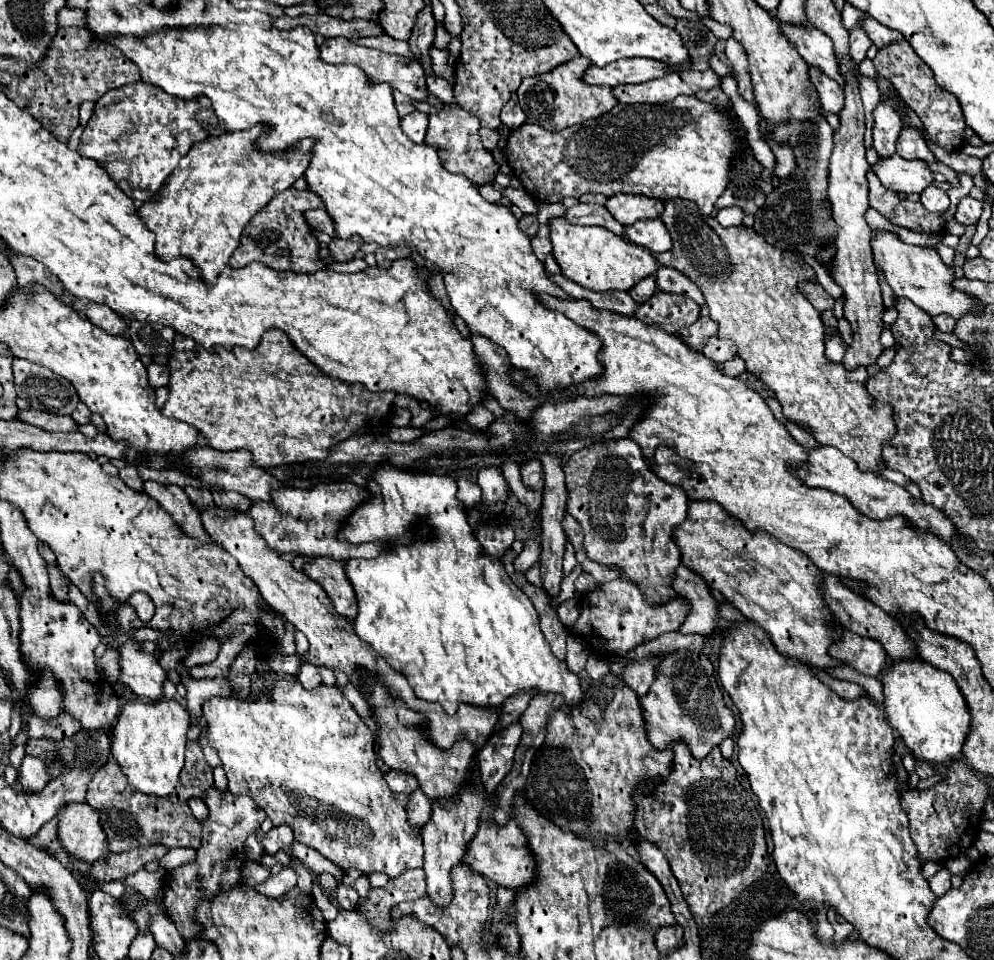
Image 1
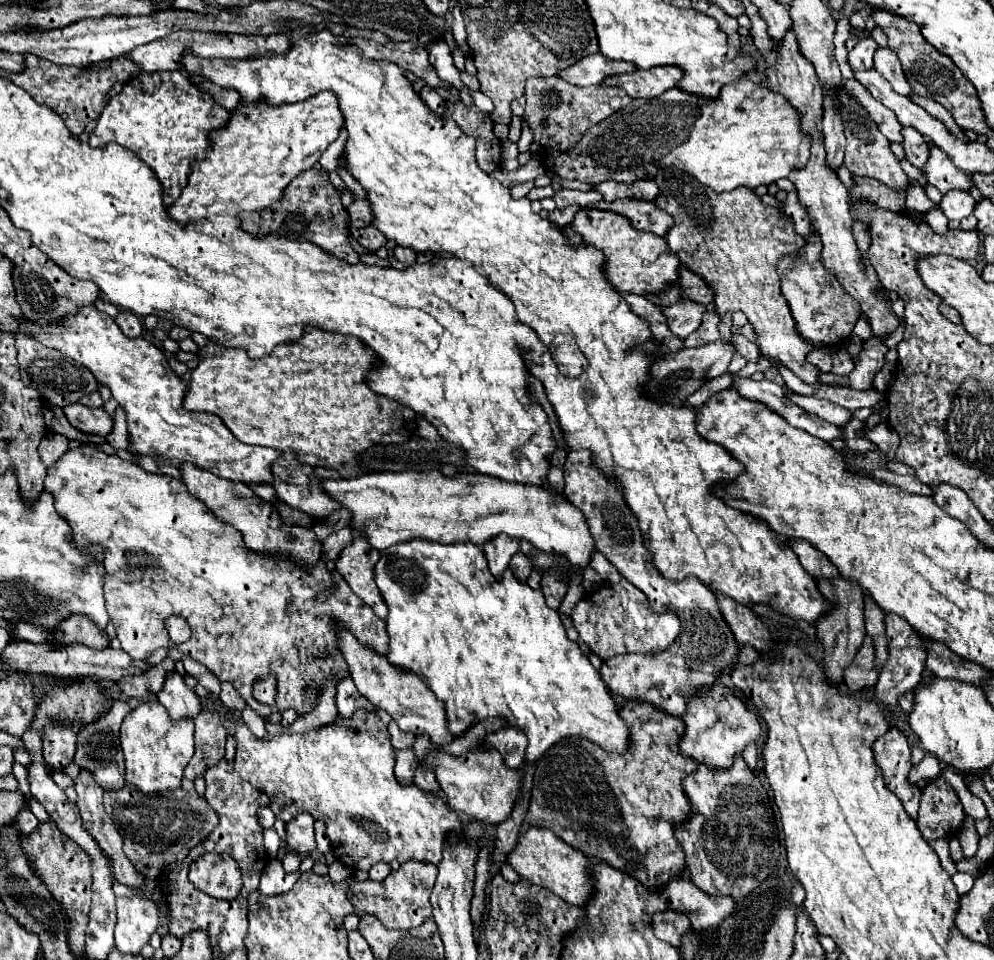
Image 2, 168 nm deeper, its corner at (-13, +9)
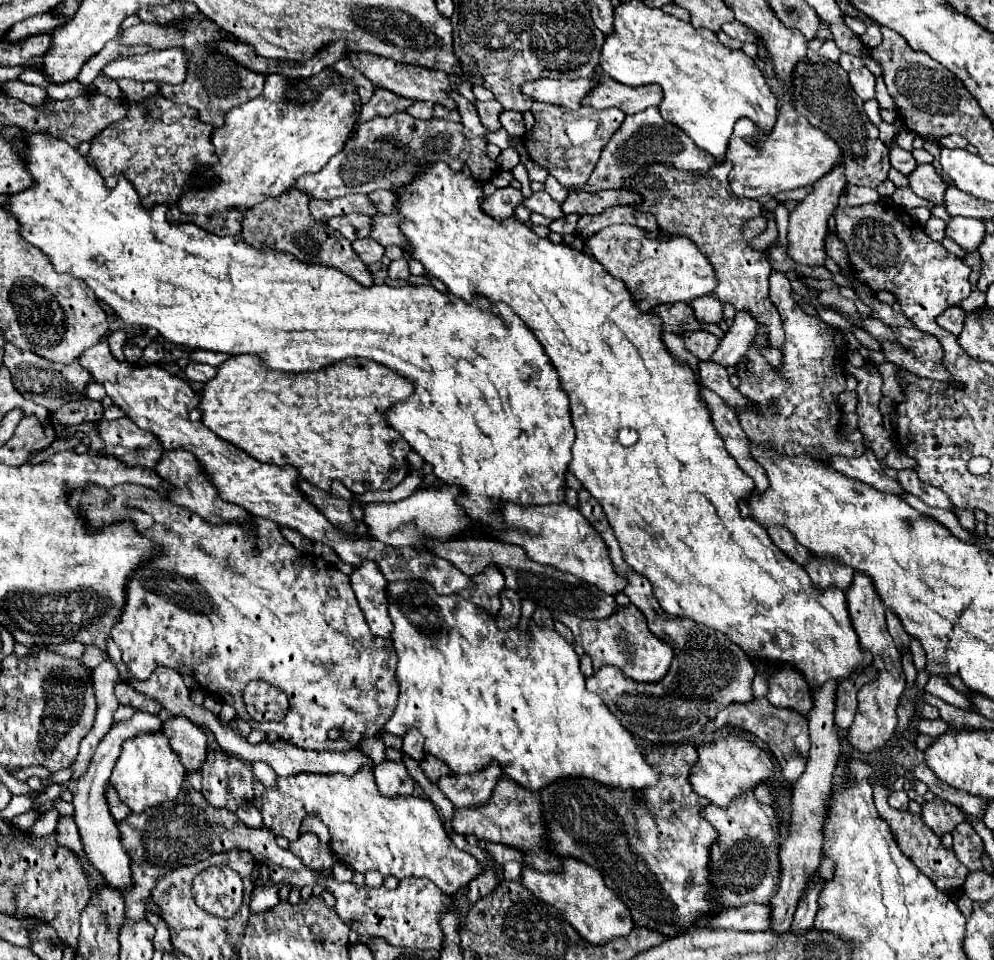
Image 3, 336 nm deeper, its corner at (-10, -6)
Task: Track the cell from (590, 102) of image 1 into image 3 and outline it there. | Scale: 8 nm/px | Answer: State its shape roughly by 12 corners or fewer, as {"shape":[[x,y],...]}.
{"shape":[[532,104],[528,156],[582,188],[620,128],[618,108]]}

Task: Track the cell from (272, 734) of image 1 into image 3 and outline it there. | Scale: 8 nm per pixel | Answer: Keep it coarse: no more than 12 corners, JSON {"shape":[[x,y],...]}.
{"shape":[[372,768],[296,774],[262,818],[294,842],[310,814],[354,872],[424,876],[454,896],[484,872],[428,798]]}

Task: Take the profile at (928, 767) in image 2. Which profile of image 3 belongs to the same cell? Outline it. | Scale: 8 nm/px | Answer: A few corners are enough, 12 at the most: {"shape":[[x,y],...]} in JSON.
{"shape":[[904,790],[890,792],[888,804],[896,810],[908,808],[908,794]]}

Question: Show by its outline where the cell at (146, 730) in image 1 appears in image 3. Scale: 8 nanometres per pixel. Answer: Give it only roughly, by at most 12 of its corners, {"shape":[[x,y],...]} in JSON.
{"shape":[[164,732],[122,744],[110,784],[132,812],[174,800],[184,766]]}

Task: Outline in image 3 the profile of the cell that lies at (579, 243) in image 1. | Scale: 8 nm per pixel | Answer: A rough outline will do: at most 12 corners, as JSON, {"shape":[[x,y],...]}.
{"shape":[[616,224],[586,248],[644,312],[714,294],[686,236]]}

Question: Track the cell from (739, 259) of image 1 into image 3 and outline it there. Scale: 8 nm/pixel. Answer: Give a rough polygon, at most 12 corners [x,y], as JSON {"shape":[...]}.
{"shape":[[729,161],[706,174],[652,164],[628,190],[662,234],[688,236],[716,270],[716,298],[784,342],[766,252],[742,238],[758,200]]}

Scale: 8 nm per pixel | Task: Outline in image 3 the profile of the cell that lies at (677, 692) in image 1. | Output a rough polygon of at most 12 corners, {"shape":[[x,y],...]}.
{"shape":[[728,736],[698,748],[690,784],[728,808],[774,776],[770,754]]}

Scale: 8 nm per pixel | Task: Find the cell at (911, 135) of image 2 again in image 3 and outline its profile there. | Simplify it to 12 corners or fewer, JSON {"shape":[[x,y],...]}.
{"shape":[[932,164],[918,166],[908,180],[920,198],[944,204],[950,184]]}

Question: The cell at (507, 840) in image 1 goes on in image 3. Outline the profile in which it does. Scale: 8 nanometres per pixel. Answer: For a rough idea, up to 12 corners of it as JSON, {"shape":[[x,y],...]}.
{"shape":[[522,868],[524,886],[590,944],[628,936],[624,902],[596,868]]}

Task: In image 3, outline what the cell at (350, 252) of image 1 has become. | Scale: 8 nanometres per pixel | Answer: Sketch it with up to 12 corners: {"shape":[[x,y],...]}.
{"shape":[[372,238],[352,242],[364,264],[384,256],[384,246]]}

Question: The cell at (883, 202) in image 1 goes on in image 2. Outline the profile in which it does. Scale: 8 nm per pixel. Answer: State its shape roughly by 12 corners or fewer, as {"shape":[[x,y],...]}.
{"shape":[[839,97],[845,167],[893,191],[911,181],[889,139],[847,97]]}

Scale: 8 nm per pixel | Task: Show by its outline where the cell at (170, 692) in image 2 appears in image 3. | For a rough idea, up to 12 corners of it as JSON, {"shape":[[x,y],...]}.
{"shape":[[184,716],[164,722],[172,750],[188,772],[208,752],[202,728]]}

